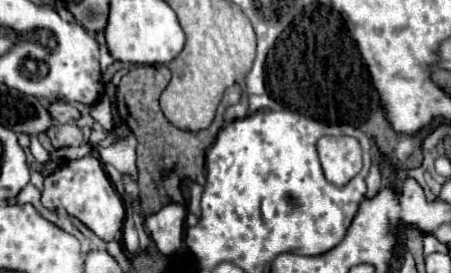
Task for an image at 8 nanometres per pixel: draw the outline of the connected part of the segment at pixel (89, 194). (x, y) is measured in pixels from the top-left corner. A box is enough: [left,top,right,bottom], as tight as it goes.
[43,155,125,241]

